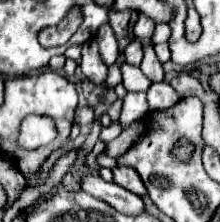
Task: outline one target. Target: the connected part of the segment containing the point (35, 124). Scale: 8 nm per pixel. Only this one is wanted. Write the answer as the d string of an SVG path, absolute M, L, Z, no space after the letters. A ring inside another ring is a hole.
M28 116L20 126L18 148L20 150L36 150L40 146L50 144L56 138L54 122L46 116Z

